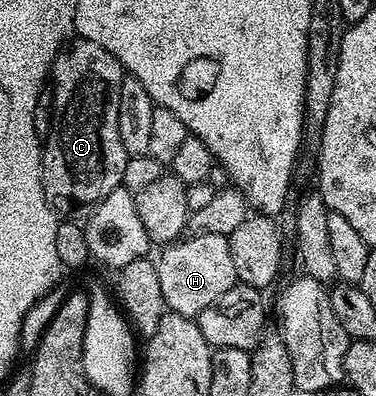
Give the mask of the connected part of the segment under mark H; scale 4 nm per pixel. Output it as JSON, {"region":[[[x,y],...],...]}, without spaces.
{"region":[[[204,234],[181,239],[161,249],[162,257],[156,263],[160,274],[160,290],[169,311],[196,318],[204,306],[212,306],[220,294],[226,293],[236,282],[236,269],[232,267],[230,237]]]}

